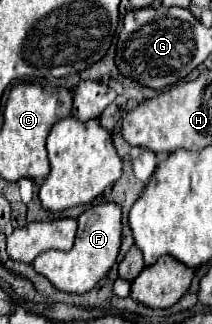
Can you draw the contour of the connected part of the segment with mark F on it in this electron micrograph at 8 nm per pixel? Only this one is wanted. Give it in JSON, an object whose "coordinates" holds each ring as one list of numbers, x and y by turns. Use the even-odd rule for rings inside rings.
{"coordinates":[[113,202,97,204,89,210,85,210,79,218,79,228,77,228,77,238,75,244,69,252,43,252,33,260,33,268,39,274,45,274,57,290,71,292,71,294,83,294,91,290,101,278,107,276,111,266,115,264,119,256,119,246,121,246,121,206]]}

